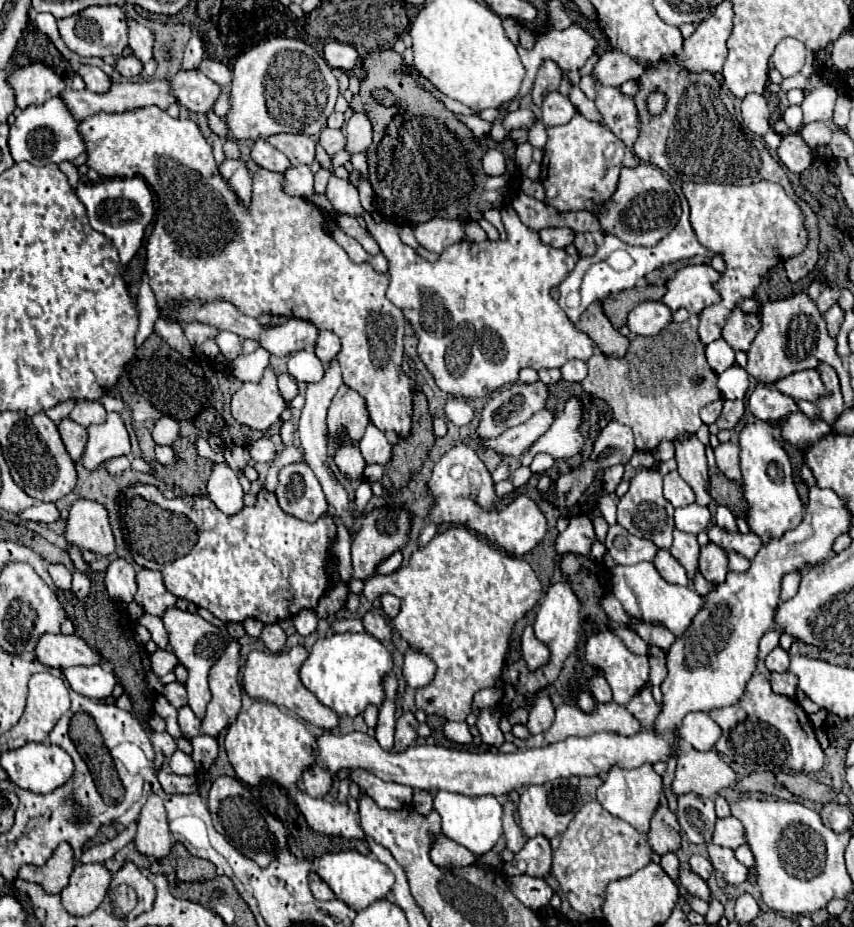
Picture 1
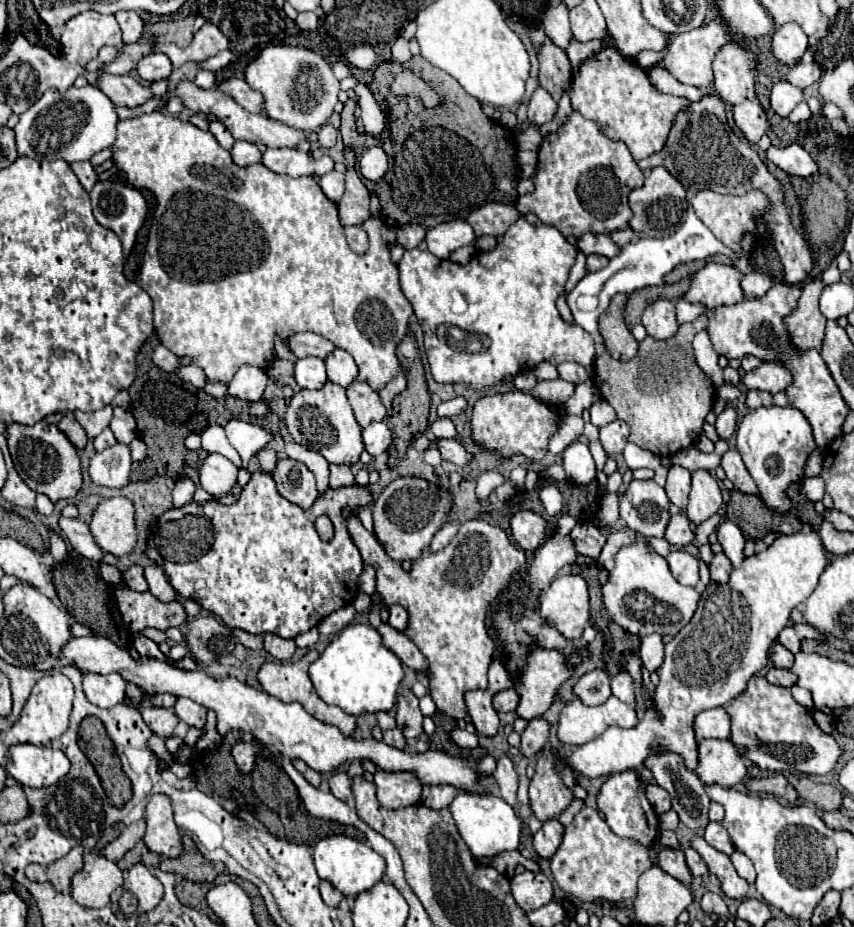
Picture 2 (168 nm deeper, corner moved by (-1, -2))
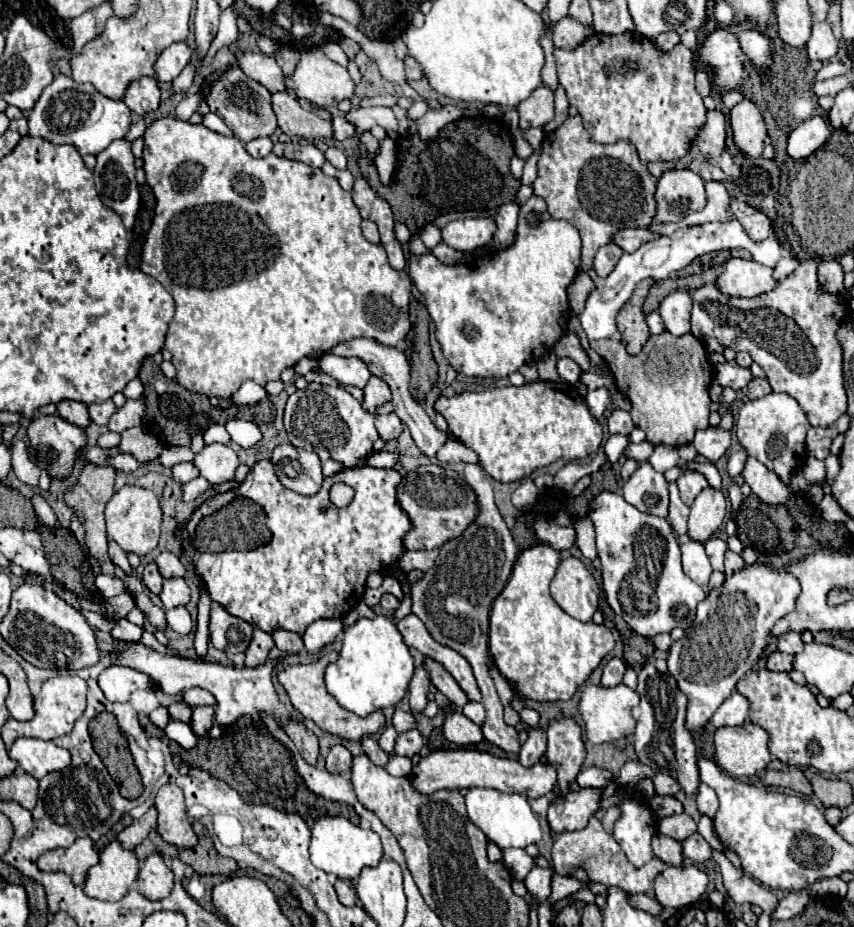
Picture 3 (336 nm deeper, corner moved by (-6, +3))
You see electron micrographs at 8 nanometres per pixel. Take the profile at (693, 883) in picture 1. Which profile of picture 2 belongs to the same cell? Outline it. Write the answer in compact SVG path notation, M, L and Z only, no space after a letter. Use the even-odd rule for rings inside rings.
M661 848L659 856L657 856L657 864L661 870L671 874L679 882L691 884L691 872L687 870L685 856L683 856L681 848Z

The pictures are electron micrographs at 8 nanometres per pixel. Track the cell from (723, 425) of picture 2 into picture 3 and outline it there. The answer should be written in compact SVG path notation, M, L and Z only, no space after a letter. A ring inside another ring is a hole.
M708 427L704 431L698 431L692 445L696 451L706 457L708 461L718 461L730 447L730 431L720 427Z

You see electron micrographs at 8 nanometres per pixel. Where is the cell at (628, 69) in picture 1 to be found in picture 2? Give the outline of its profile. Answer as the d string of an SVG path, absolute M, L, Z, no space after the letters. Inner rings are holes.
M709 22L707 26L699 26L691 32L677 34L669 46L667 56L659 62L659 66L667 68L683 84L707 88L711 84L711 62L715 58L715 52L727 42L727 38L729 38L729 28L723 22Z

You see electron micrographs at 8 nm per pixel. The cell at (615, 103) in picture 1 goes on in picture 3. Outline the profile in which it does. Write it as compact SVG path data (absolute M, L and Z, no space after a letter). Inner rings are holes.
M594 33L574 51L554 49L558 81L566 89L596 143L628 139L636 145L640 161L678 161L690 139L706 121L706 107L694 87L696 53L678 45L672 53L660 53L640 33Z

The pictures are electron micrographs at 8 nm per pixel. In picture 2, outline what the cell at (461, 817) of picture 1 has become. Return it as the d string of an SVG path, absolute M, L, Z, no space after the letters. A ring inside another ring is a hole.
M461 792L453 802L451 802L451 814L455 818L457 830L475 854L479 856L495 856L505 850L517 850L521 844L521 832L523 832L523 820L515 814L515 810L501 798L489 792L481 794L471 794L471 792Z

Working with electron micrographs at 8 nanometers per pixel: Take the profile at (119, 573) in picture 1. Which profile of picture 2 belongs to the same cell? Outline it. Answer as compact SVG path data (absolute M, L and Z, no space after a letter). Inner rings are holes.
M131 566L131 568L125 572L123 582L125 582L129 588L137 590L137 592L145 592L145 590L147 590L147 580L145 580L145 576L143 576L143 568L141 568L141 566Z

